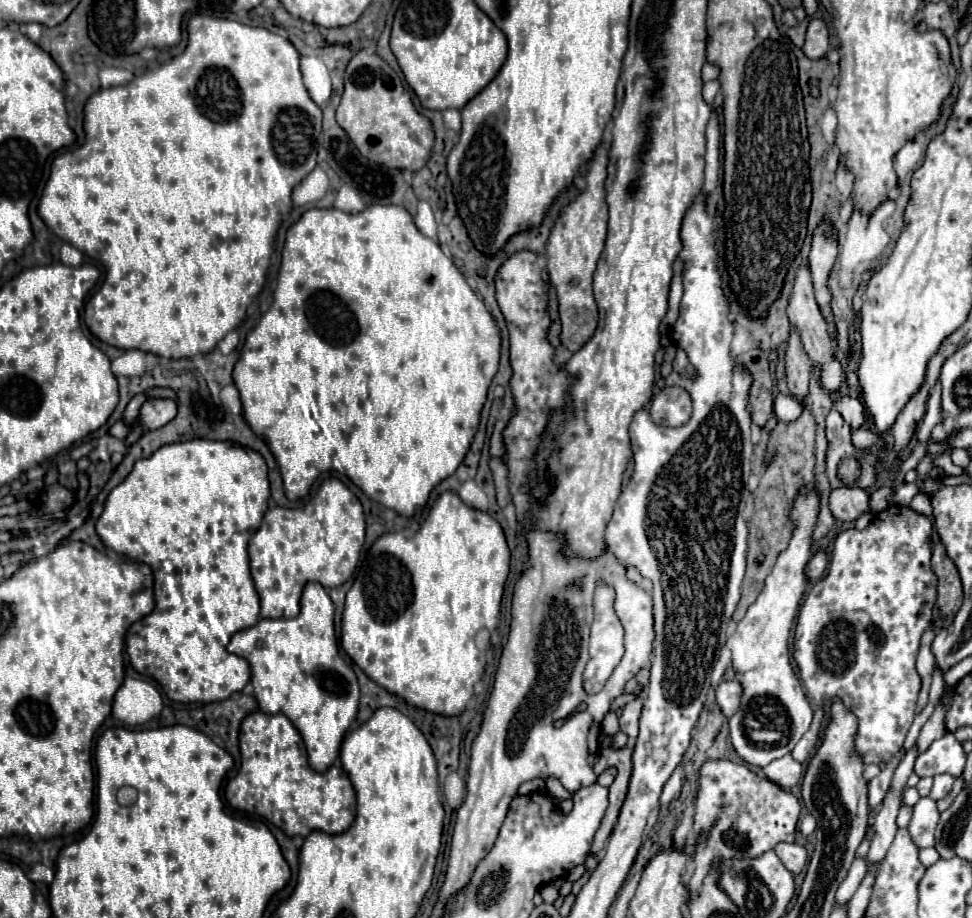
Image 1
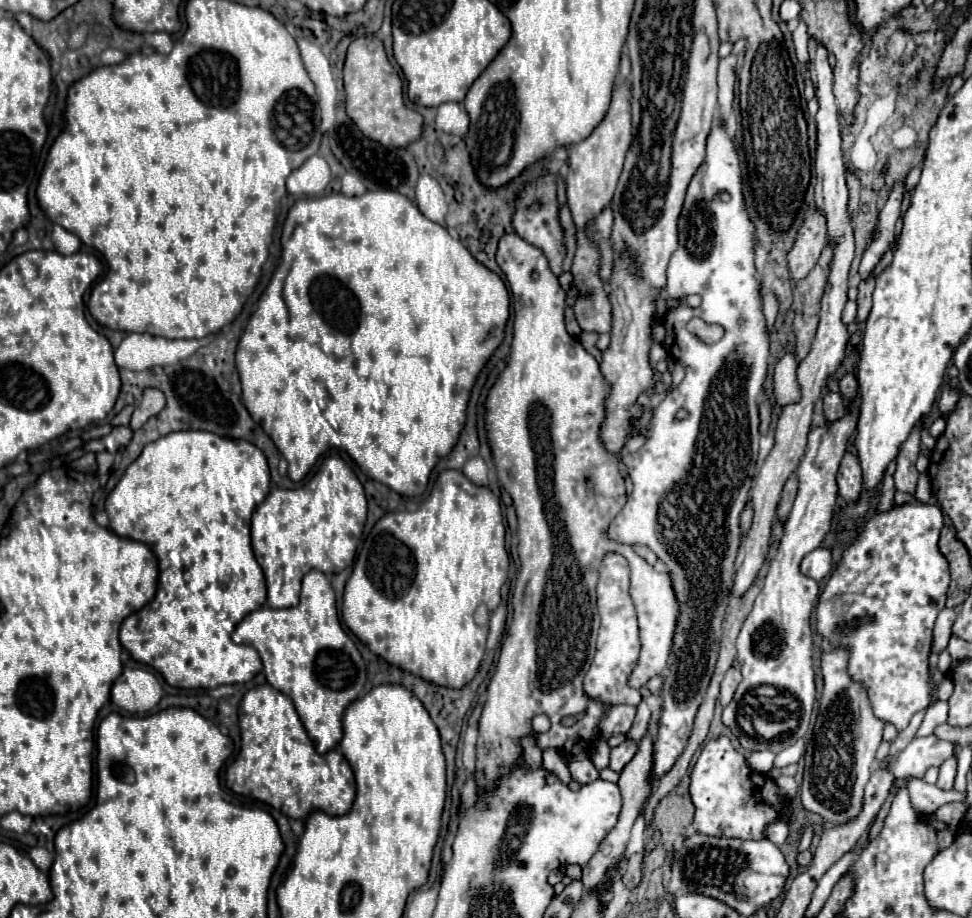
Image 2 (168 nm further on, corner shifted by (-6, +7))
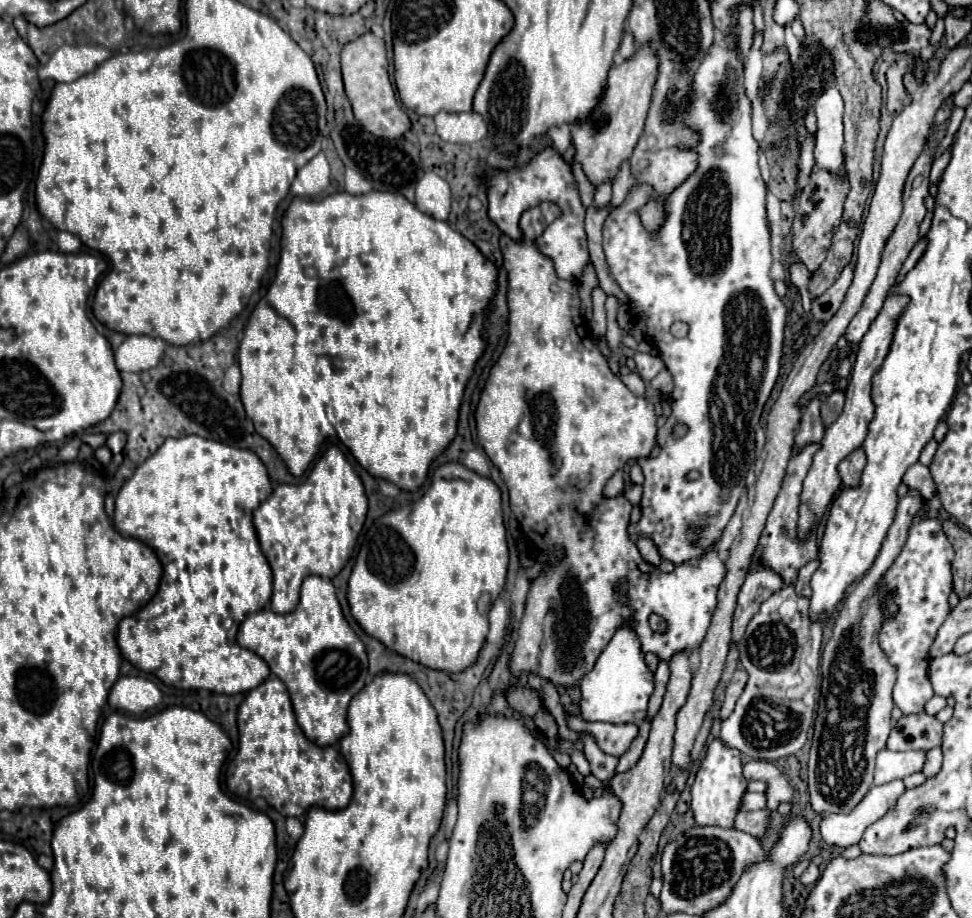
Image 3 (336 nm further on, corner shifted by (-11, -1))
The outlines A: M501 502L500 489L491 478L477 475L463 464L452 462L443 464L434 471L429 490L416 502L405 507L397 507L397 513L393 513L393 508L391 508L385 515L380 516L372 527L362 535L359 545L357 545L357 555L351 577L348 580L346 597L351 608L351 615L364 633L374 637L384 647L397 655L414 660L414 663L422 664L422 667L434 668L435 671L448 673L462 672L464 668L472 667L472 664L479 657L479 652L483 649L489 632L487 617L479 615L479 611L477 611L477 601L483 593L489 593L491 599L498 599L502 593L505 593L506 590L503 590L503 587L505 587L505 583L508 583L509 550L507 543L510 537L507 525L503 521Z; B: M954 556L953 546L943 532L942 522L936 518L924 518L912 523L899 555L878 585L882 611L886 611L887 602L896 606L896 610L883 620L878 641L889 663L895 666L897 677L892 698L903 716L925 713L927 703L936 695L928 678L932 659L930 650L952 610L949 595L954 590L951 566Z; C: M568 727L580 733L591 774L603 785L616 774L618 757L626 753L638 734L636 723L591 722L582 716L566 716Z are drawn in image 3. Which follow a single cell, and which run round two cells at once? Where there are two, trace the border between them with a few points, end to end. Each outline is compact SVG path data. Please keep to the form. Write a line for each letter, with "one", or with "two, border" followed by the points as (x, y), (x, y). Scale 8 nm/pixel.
A: one
B: one
C: two, border (580, 733), (584, 732), (591, 735), (595, 743), (602, 750), (617, 758)

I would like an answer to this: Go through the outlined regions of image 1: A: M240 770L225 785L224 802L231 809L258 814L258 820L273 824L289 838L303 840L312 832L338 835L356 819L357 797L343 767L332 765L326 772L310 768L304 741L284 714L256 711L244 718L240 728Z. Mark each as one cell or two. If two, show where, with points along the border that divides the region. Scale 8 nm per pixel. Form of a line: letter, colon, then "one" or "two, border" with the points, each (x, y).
A: one

